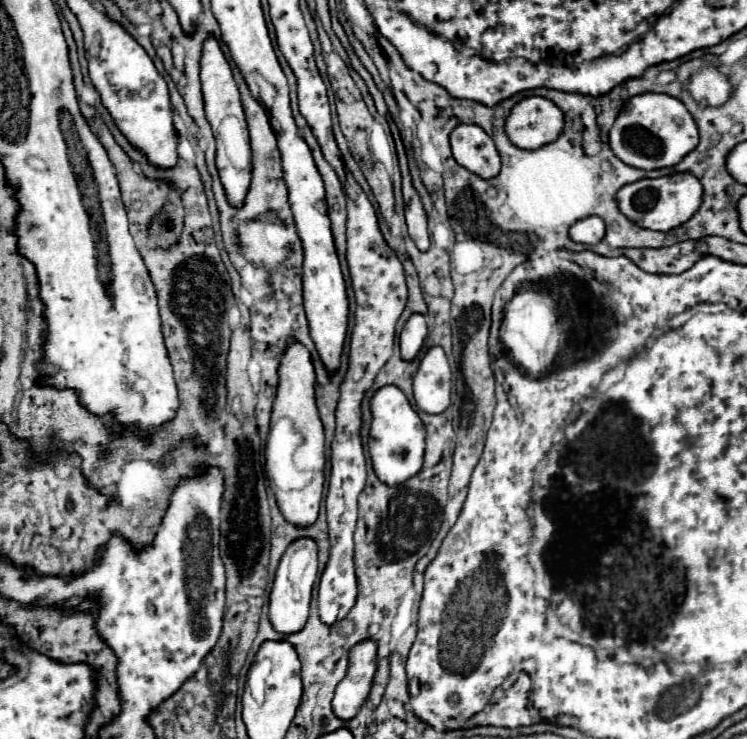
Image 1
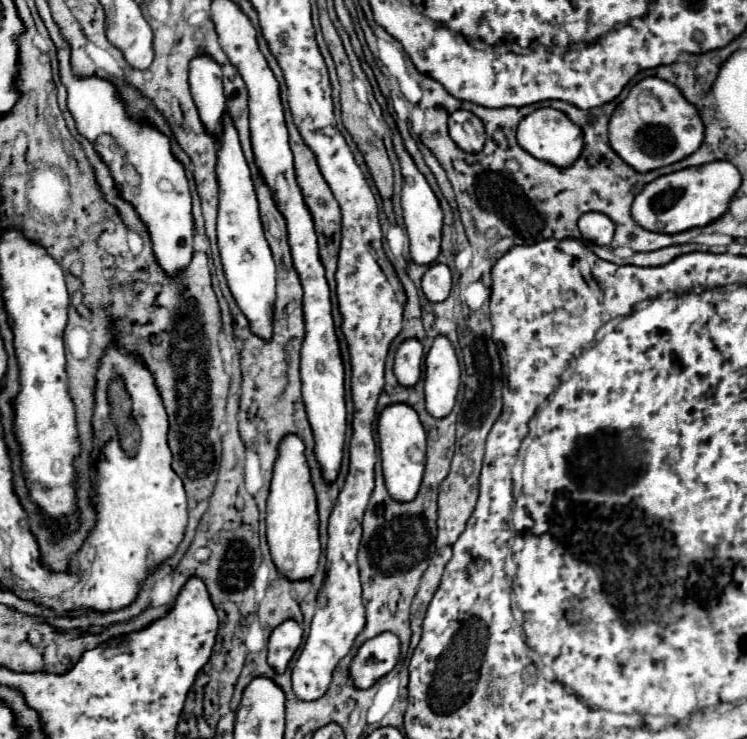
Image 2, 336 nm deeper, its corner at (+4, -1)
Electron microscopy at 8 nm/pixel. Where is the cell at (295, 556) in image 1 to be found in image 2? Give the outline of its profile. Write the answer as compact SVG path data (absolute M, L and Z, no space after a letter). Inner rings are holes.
M285 620L271 632L271 638L267 644L269 648L267 660L277 672L283 672L287 668L291 656L301 644L301 638L303 638L303 628L295 620Z

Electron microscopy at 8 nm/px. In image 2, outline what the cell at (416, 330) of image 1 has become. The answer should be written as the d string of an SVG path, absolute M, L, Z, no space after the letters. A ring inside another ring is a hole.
M413 338L401 342L401 346L395 352L395 376L399 384L413 386L419 380L421 374L421 360L423 360L423 344Z

